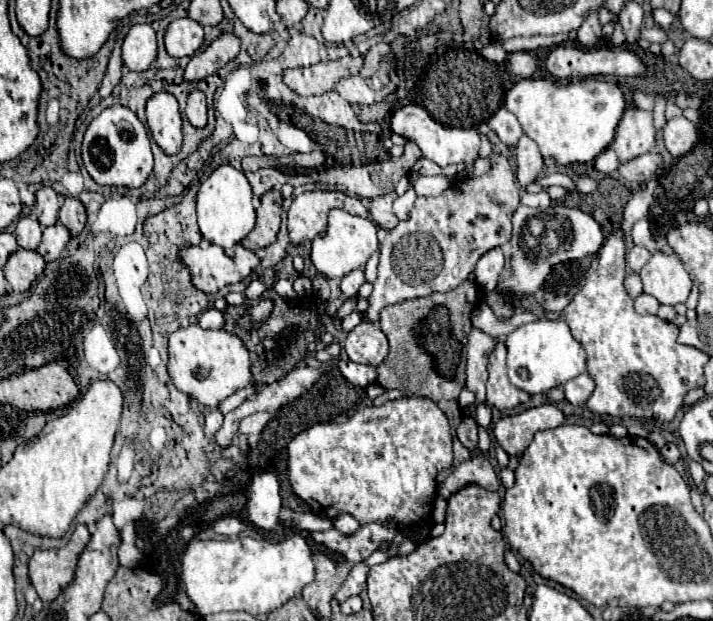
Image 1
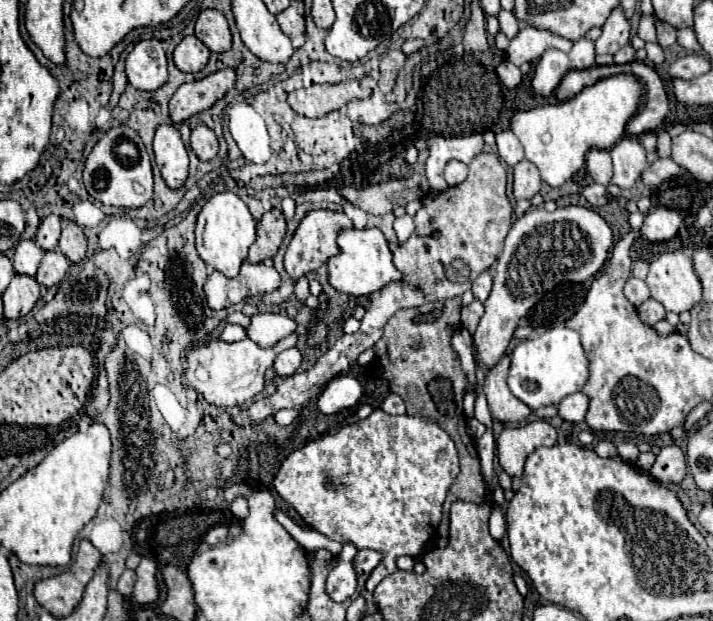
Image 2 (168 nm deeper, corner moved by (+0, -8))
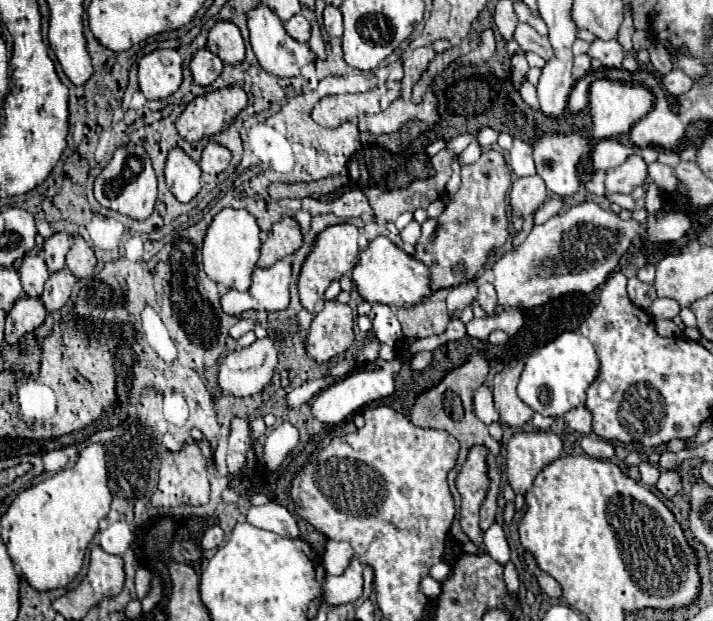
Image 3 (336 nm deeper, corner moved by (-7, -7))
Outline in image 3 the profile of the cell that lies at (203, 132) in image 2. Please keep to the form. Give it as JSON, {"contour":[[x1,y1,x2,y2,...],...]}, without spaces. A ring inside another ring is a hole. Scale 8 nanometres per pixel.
{"contour":[[208,144,202,152,200,168,204,174,220,174,230,166,230,150,220,144]]}

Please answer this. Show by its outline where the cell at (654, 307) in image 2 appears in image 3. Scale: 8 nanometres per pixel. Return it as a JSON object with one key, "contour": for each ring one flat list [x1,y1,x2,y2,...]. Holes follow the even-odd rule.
{"contour":[[658,298,652,302,652,306,646,310,654,320,660,320,660,318,674,318,678,316,680,312,680,304,676,300,670,300,670,298]]}

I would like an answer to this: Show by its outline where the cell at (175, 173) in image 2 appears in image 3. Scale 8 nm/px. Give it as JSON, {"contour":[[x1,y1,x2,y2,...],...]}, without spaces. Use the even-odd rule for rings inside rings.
{"contour":[[180,148,168,154,166,162,166,184,178,202,186,204,200,192,200,168]]}

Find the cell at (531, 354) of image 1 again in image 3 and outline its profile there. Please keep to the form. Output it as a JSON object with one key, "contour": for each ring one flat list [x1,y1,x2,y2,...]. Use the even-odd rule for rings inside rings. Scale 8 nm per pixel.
{"contour":[[564,332,546,346,535,349,525,360,518,382,518,396,534,412,550,418,562,418,568,410,586,402,586,390,598,376,598,358,594,346,580,332]]}

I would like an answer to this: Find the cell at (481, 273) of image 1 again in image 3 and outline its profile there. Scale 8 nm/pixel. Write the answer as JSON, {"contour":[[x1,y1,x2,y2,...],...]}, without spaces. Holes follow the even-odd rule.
{"contour":[[480,282,478,286,478,298,476,298,482,306,482,310,486,312,486,316,494,316,496,314,496,290,490,282]]}

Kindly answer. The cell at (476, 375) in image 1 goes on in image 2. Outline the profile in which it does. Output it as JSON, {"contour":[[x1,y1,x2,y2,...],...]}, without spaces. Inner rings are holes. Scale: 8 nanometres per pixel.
{"contour":[[571,205,553,213,529,209,517,217,505,237,505,247,495,267,493,291,485,301,485,313,473,335,477,365,481,369,497,365,513,339,519,319,531,311,541,299,541,293,563,281,581,283,593,277,603,267,611,247,613,233,609,225,601,215,585,207]]}

